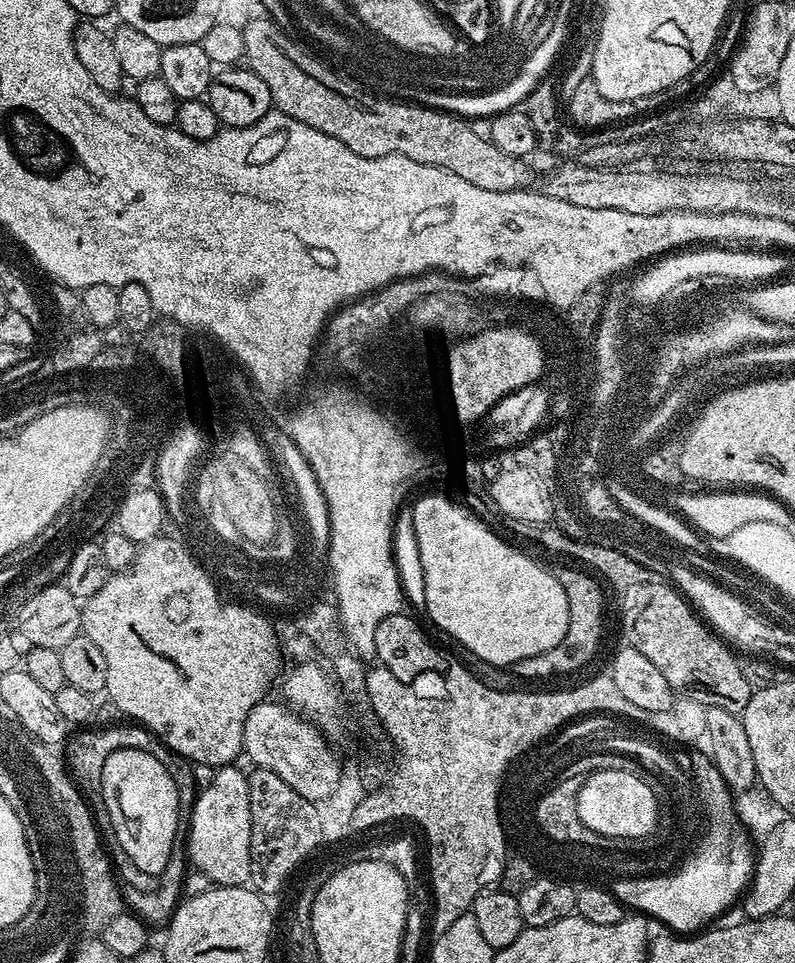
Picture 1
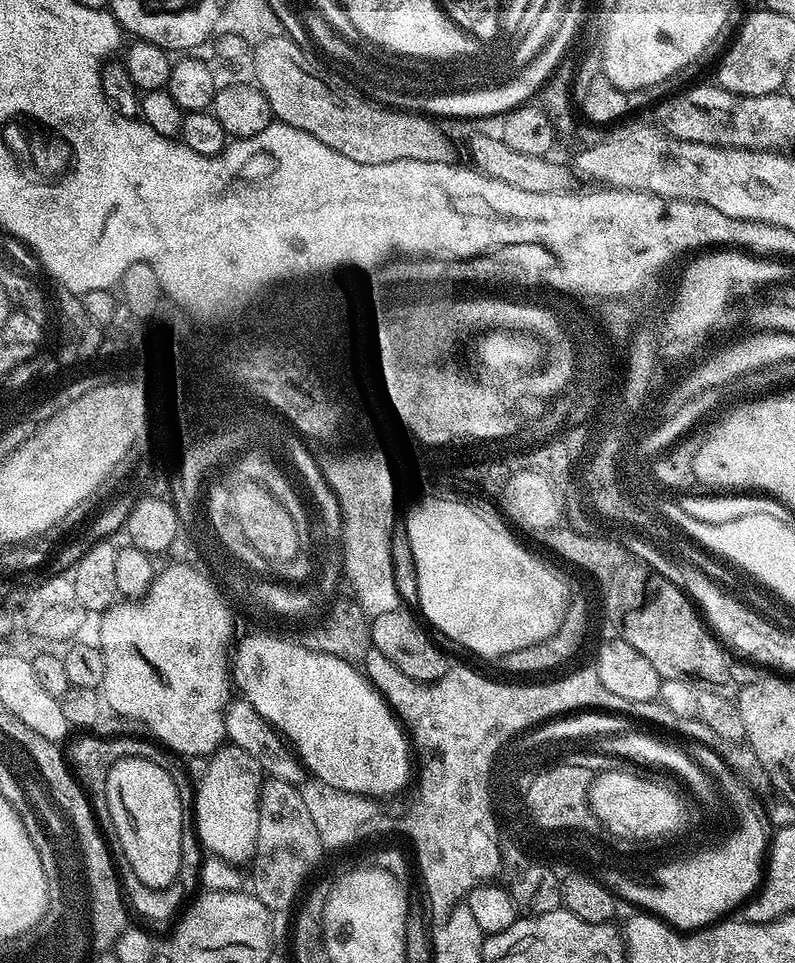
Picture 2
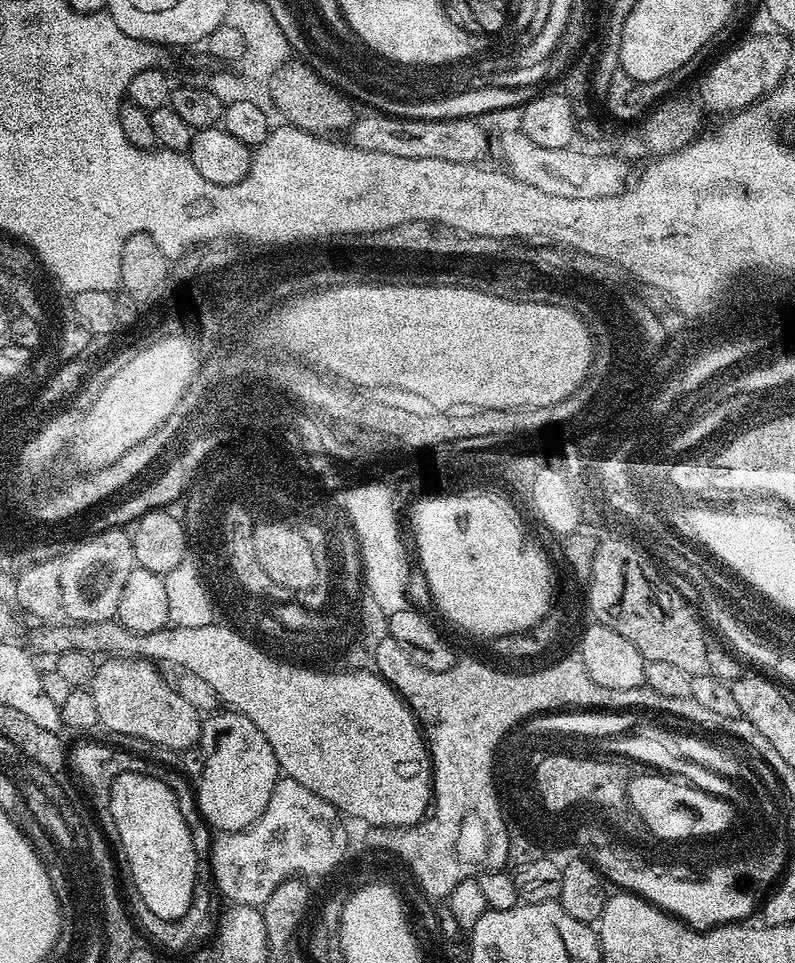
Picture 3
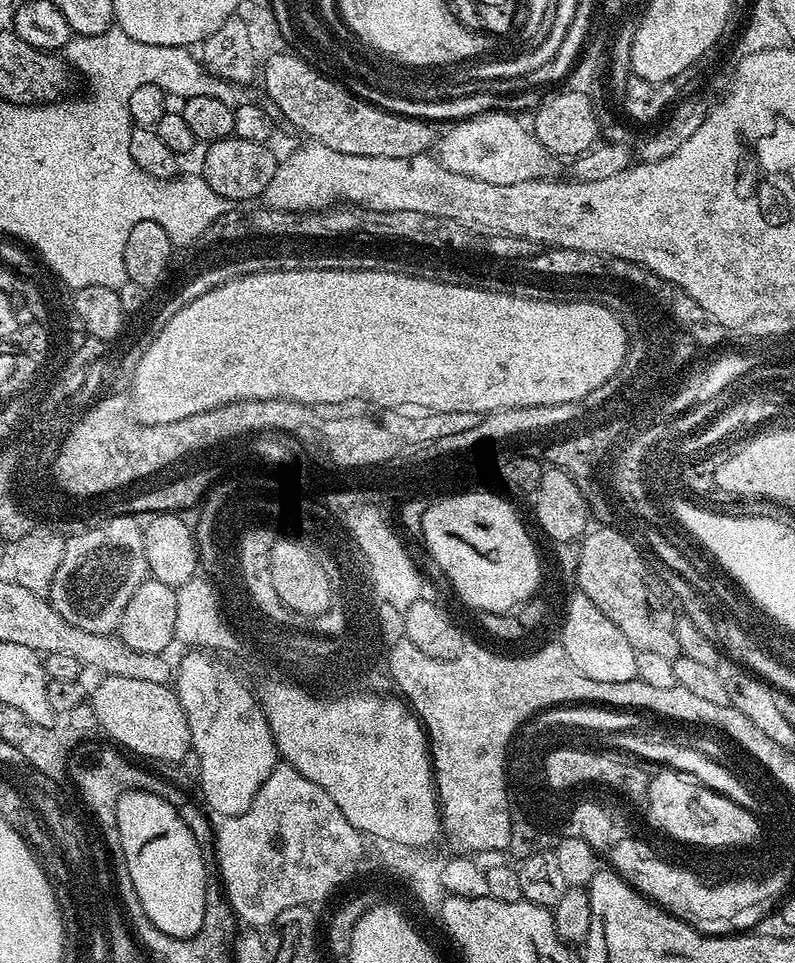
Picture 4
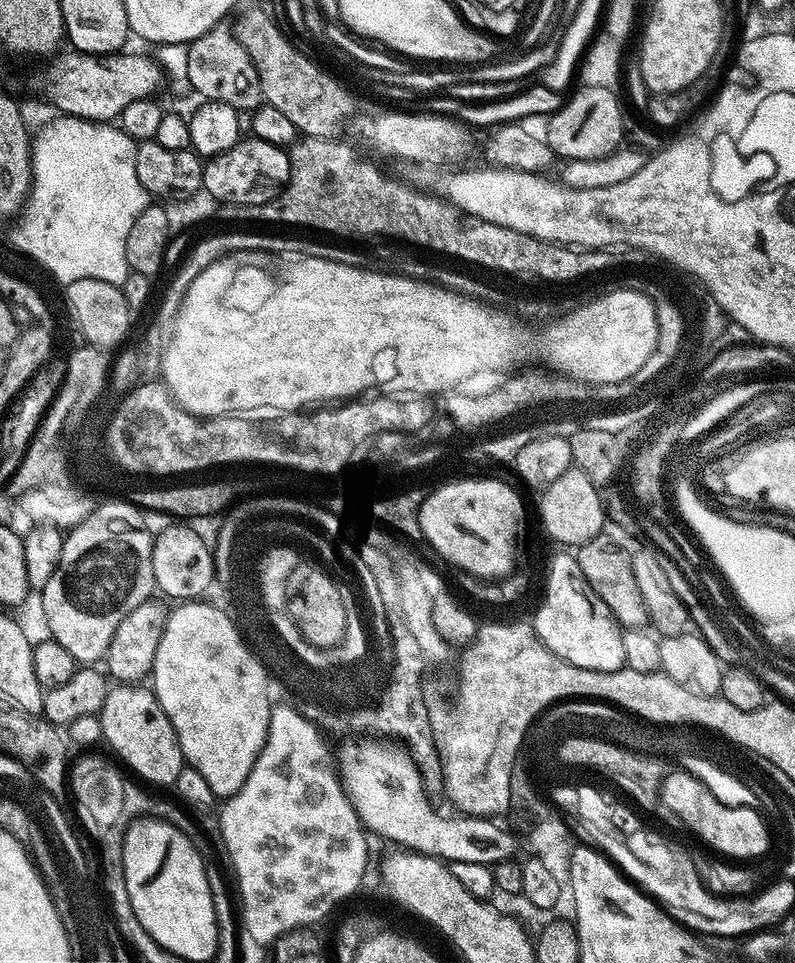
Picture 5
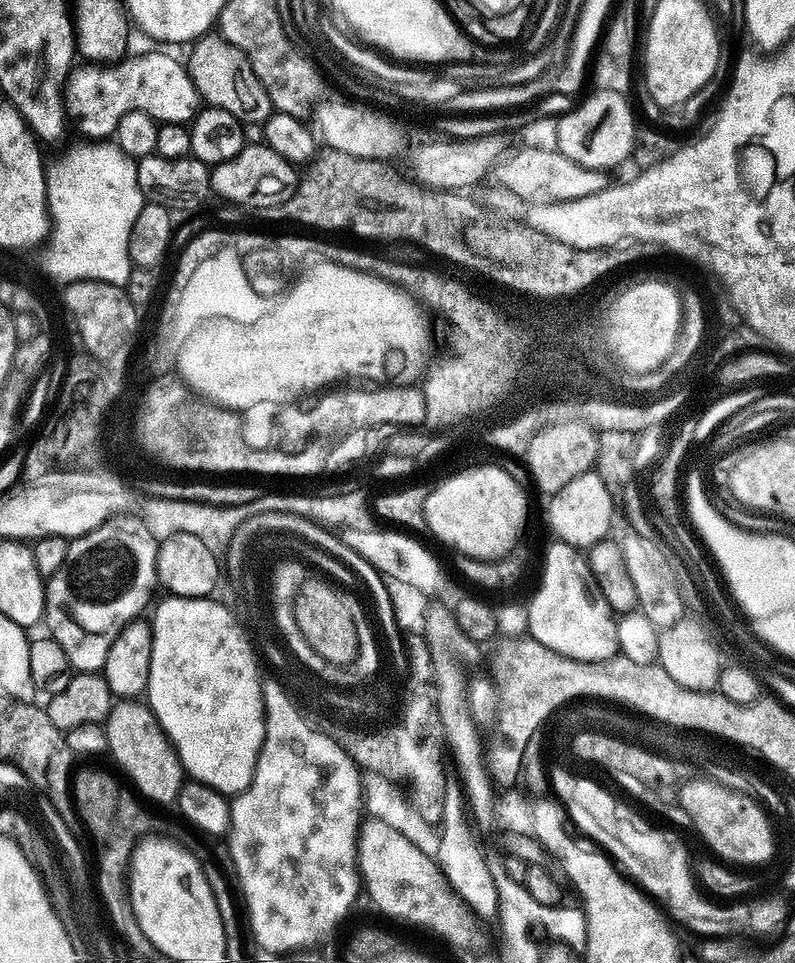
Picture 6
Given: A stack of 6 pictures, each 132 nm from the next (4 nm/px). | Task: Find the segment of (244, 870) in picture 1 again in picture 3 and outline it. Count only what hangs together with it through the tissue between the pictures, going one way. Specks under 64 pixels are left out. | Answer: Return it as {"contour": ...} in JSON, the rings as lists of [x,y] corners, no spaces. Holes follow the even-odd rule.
{"contour":[[[217,710],[203,721],[200,740],[207,749],[204,772],[196,788],[200,813],[220,834],[249,828],[266,810],[270,794],[274,794],[274,786],[282,778],[280,763],[270,742],[266,742],[266,734],[241,712]]]}

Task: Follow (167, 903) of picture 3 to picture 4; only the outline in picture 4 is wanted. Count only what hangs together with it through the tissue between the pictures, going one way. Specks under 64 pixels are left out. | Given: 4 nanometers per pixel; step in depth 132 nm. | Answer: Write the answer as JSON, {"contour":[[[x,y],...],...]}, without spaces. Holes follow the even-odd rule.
{"contour":[[[130,790],[118,798],[116,807],[116,840],[120,844],[120,852],[124,855],[124,868],[129,884],[134,886],[136,897],[143,910],[165,934],[173,935],[179,940],[190,940],[198,930],[202,930],[202,922],[206,914],[206,890],[210,881],[209,865],[203,858],[203,850],[198,846],[190,826],[182,822],[178,810],[166,802],[156,792],[146,790]]]}

